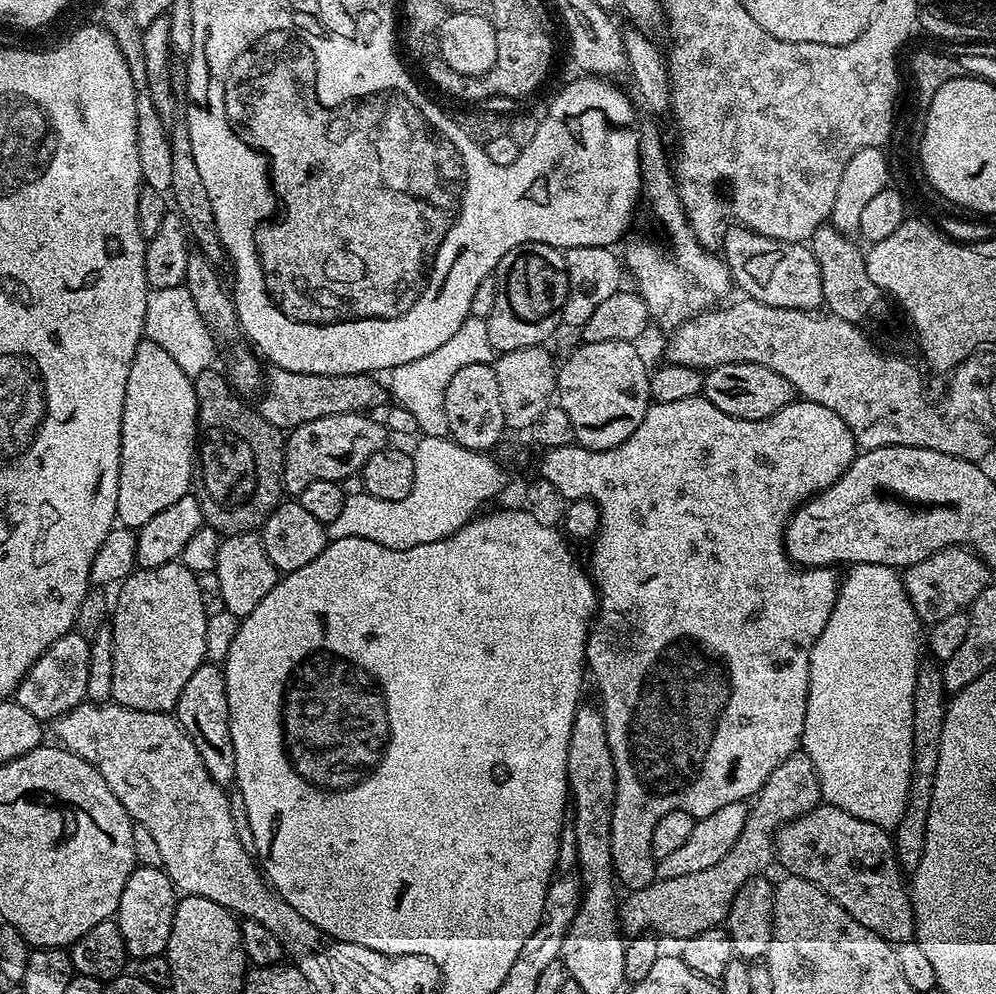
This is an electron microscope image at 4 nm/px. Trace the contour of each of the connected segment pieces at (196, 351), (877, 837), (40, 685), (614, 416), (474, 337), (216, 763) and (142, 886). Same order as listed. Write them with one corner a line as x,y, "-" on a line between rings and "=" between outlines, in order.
183,284
153,288
146,298
146,322
144,334
147,339
153,340
187,376
196,377
202,370
213,367
216,360
218,341
212,332
204,325
204,319
198,314
194,306
194,298
190,298
190,290
=
821,803
814,811
808,812
805,816
799,816
796,820
790,820
776,834
774,841
774,856
780,864
785,868
785,873
788,876
797,876
803,880
810,881
811,884
816,884
830,898
837,900
844,909
853,916
858,922
862,922
862,926
866,926
871,932
877,932
883,936
885,940
893,945
900,945
911,941
916,935
916,915
912,909
912,898
909,889
906,887
906,876
900,873
900,864
896,861
896,844
892,841
893,833
887,828
879,828
874,826
874,822
866,822
862,818
854,818
854,814
846,814
846,810
842,810
833,804
=
67,632
58,642
54,642
30,666
30,670
20,680
14,699
25,710
30,710
34,718
41,722
55,722
62,714
74,710
86,700
86,678
90,675
89,637
81,632
=
627,340
581,343
579,347
569,354
565,364
559,365
556,373
558,405
570,416
575,443
591,452
610,450
626,442
646,414
650,368
644,365
637,345
=
469,314
454,330
454,334
442,346
430,350
430,354
422,354
422,358
414,358
414,362
406,362
402,366
387,369
386,387
391,399
410,414
414,414
414,422
418,422
420,432
424,436
448,436
448,423
444,409
446,386
450,386
450,378
458,374
465,366
475,364
492,364
494,353
490,346
490,330
487,319
483,316
=
205,662
190,674
186,686
182,686
182,694
178,698
174,715
181,728
194,742
198,754
202,758
202,766
221,786
232,786
236,783
236,759
230,734
230,718
228,716
228,695
224,670
219,663
=
137,866
130,878
126,878
126,887
122,890
114,919
122,930
126,950
133,961
167,953
177,903
178,889
163,867

